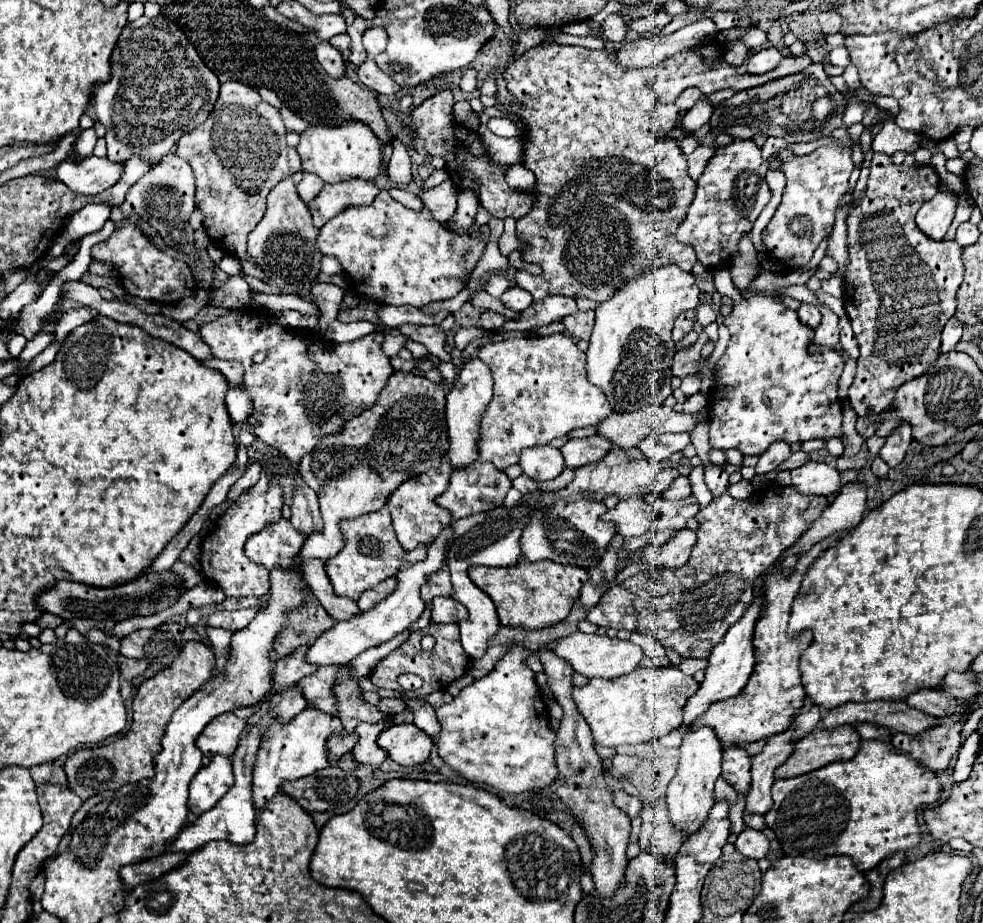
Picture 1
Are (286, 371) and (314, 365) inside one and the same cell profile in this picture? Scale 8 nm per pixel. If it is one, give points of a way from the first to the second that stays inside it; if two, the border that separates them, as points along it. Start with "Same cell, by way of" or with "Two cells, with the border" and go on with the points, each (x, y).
Same cell, by way of (298, 360)

